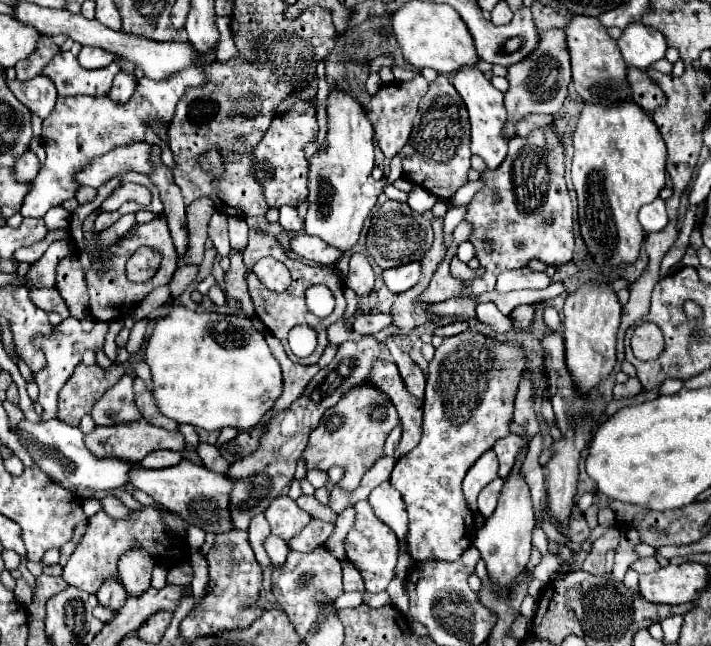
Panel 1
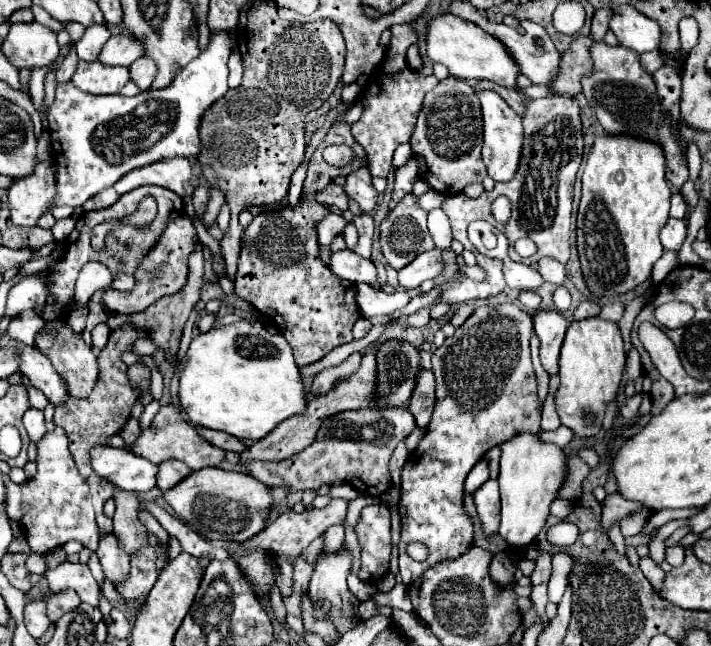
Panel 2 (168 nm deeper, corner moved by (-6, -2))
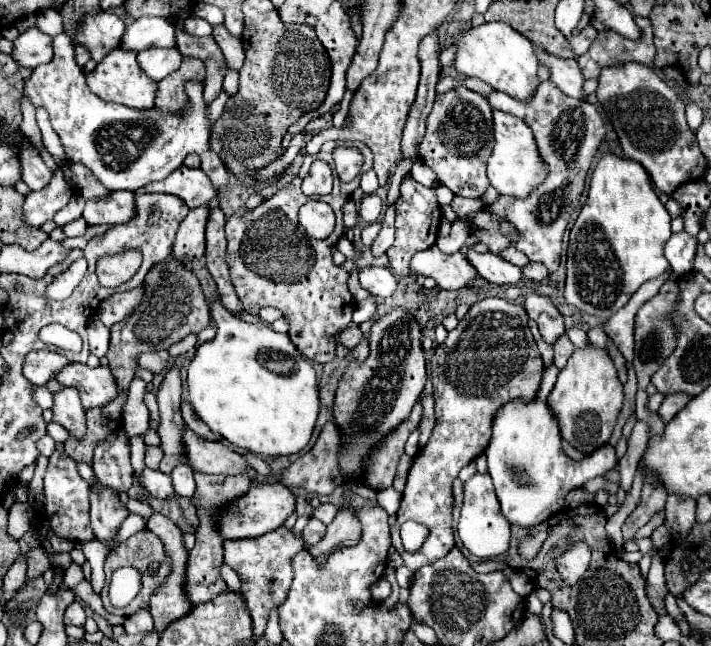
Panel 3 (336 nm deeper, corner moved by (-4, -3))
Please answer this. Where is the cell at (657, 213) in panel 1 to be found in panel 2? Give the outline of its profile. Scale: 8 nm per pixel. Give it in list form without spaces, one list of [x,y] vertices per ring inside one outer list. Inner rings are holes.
[[[668,219],[666,227],[660,231],[660,241],[666,251],[680,251],[686,237],[686,225],[680,219]]]

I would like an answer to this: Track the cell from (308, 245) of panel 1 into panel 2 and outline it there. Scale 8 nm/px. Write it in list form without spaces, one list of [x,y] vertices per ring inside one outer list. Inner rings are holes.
[[[350,249],[332,253],[330,269],[340,279],[346,279],[346,281],[352,281],[352,283],[368,283],[372,287],[378,285],[378,271],[376,271],[374,263],[370,259],[364,259],[356,253],[352,253]]]

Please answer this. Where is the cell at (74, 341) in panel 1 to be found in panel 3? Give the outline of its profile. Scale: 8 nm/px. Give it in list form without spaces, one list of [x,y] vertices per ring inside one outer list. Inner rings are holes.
[[[54,450],[54,454],[48,458],[48,468],[44,476],[44,502],[42,511],[38,513],[47,520],[50,530],[60,538],[72,542],[94,540],[94,532],[90,526],[90,486],[78,474],[76,462],[60,450]]]

